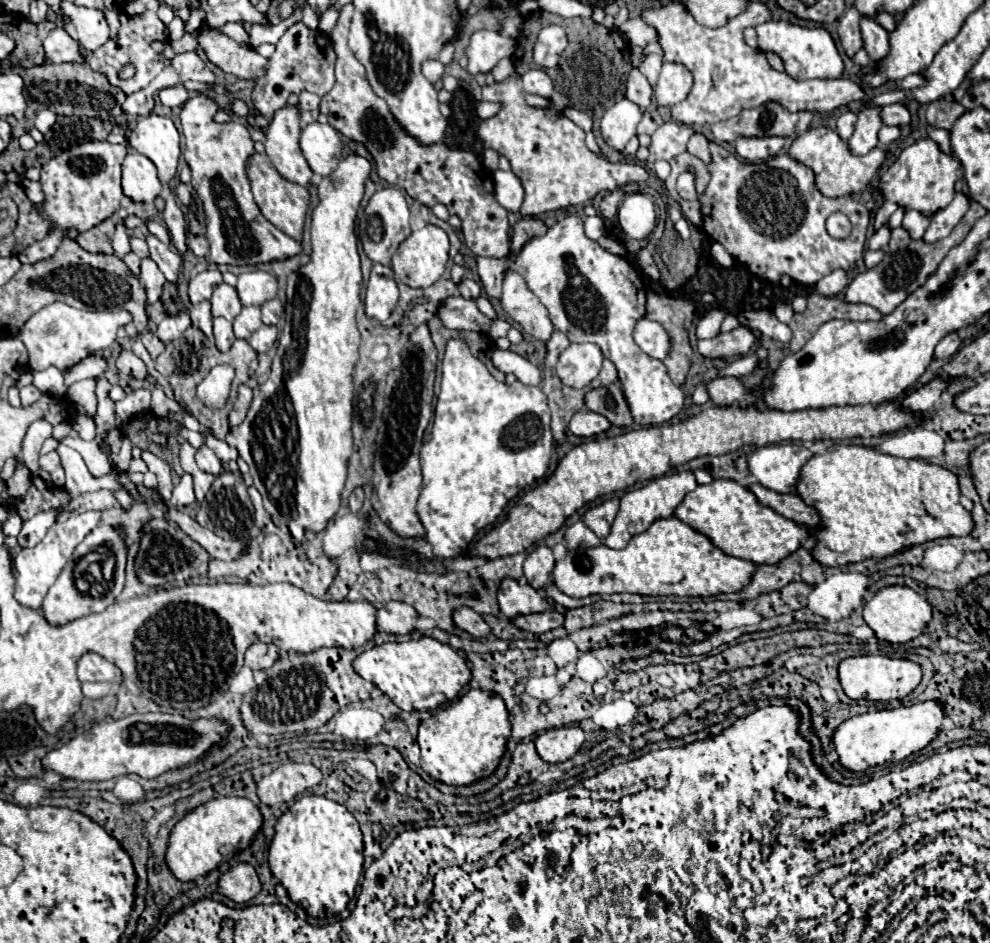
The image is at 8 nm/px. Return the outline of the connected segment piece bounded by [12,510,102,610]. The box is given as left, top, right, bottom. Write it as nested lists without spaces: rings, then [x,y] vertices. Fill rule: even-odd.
[[[90,510],[90,512],[82,512],[78,516],[70,516],[64,522],[54,522],[40,544],[36,544],[34,548],[22,548],[12,560],[14,578],[16,578],[14,598],[22,606],[38,610],[42,606],[42,600],[44,600],[48,588],[56,582],[56,576],[62,572],[64,564],[72,558],[74,548],[86,538],[86,534],[90,534],[100,524],[100,520],[102,520],[100,510]]]

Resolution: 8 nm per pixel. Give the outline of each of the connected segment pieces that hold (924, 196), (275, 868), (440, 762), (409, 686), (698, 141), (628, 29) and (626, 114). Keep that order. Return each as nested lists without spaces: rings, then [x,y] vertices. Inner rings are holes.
[[[930,138],[918,140],[902,154],[898,160],[886,170],[886,174],[880,180],[880,188],[886,200],[896,202],[898,206],[904,206],[906,210],[914,208],[924,214],[928,212],[938,212],[940,208],[948,206],[954,196],[954,184],[958,180],[958,170],[962,164],[956,160],[954,154],[944,154],[938,144]]]
[[[306,794],[278,818],[274,838],[268,848],[272,876],[286,888],[290,900],[310,916],[322,918],[342,912],[354,896],[362,874],[362,832],[346,806],[324,796]]]
[[[480,688],[468,690],[462,698],[440,708],[418,726],[418,746],[422,750],[422,768],[438,782],[466,786],[492,774],[506,750],[510,720],[504,700],[494,692]]]
[[[420,636],[418,640],[386,642],[382,646],[374,646],[356,656],[352,666],[356,674],[378,686],[398,708],[408,712],[418,708],[414,706],[418,700],[428,698],[432,694],[444,694],[446,700],[454,700],[470,680],[470,668],[464,656],[448,644],[442,644],[428,636]]]
[[[694,134],[692,138],[690,138],[690,142],[688,142],[688,152],[690,154],[694,154],[694,156],[698,156],[702,162],[710,162],[710,154],[708,154],[708,140],[706,140],[706,136],[704,134]]]
[[[628,18],[620,28],[618,32],[622,34],[623,39],[629,45],[637,45],[644,47],[648,42],[654,42],[658,40],[658,34],[654,28],[650,28],[646,22],[642,22],[640,18]]]
[[[622,98],[604,112],[600,130],[608,146],[622,152],[626,142],[632,136],[636,136],[636,126],[640,120],[642,120],[642,108],[636,108],[636,104],[632,104],[628,98]]]

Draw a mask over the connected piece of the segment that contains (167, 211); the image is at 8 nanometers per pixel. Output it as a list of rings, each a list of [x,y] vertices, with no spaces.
[[[164,188],[162,194],[160,194],[164,200],[166,200],[166,208],[164,208],[164,222],[168,226],[168,232],[170,232],[170,240],[176,248],[176,252],[180,256],[186,254],[186,224],[184,224],[184,218],[182,218],[182,210],[176,206],[176,200],[174,200],[174,194],[170,188]]]

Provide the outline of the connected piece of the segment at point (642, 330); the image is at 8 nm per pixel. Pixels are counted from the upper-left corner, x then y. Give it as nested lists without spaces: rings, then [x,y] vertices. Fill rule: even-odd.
[[[640,318],[636,322],[634,340],[652,358],[662,360],[666,356],[666,352],[668,352],[668,348],[666,348],[666,332],[658,322]]]

